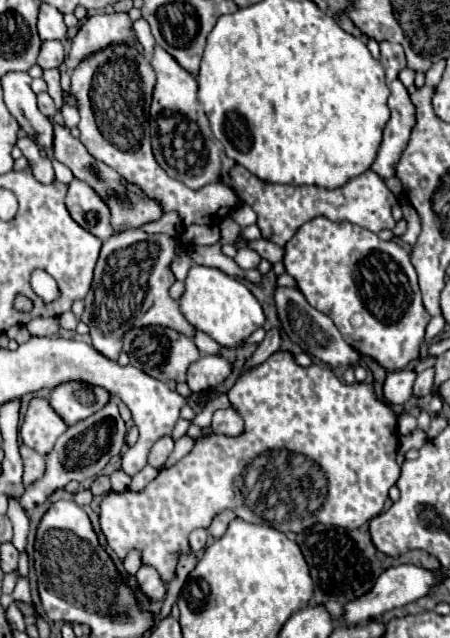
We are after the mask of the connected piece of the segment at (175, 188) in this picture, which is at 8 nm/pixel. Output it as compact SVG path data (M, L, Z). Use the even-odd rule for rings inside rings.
M108 45L92 57L80 61L80 65L72 71L72 95L80 107L80 141L88 149L88 153L112 169L116 169L128 183L138 185L146 197L160 203L162 211L176 211L180 215L182 225L218 225L236 205L238 199L230 187L222 183L210 183L198 191L188 189L184 183L170 179L164 169L156 163L150 149L150 133L148 133L148 109L152 103L152 89L156 85L156 73L150 65L150 59L140 53L134 45ZM92 107L110 109L110 141L104 139L98 129L96 115Z

